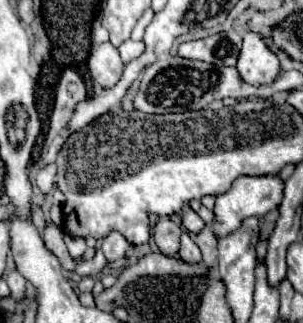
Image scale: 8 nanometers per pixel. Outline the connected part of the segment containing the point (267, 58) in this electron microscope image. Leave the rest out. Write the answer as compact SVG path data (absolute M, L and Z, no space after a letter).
M245 34L241 54L237 58L237 72L241 80L253 86L271 84L279 74L279 60L265 46L263 38L257 34Z

